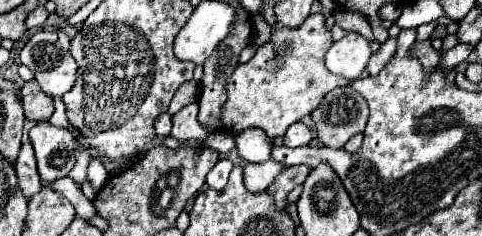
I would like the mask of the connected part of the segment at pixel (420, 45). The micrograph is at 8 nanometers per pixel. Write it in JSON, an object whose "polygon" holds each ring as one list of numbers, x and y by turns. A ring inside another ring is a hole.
{"polygon":[[427,40,427,42,415,42,415,44,411,46,411,54,423,64,423,68,425,68,427,72,431,72,431,70,437,68,437,62,439,62,437,50,431,46,429,40]]}

